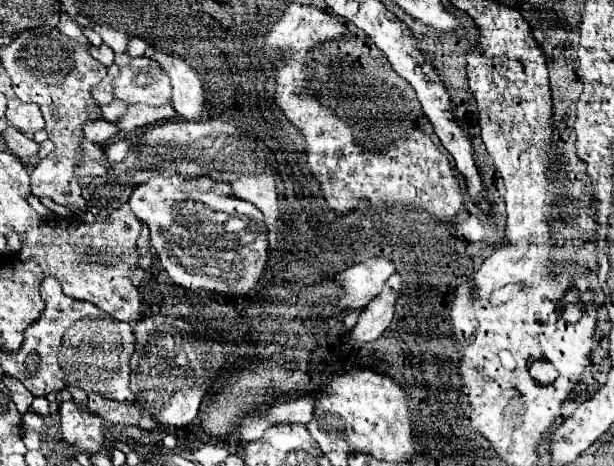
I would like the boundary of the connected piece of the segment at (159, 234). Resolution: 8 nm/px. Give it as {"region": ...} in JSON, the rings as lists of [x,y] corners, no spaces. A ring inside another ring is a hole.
{"region":[[[158,171],[158,175],[146,183],[134,185],[130,193],[128,203],[134,215],[148,225],[150,243],[156,249],[162,267],[176,285],[188,291],[210,291],[232,297],[248,295],[264,275],[268,261],[268,227],[262,211],[256,211],[252,203],[234,197],[230,189],[230,183],[214,181],[206,175],[186,179],[182,175],[164,177],[164,173]]]}

